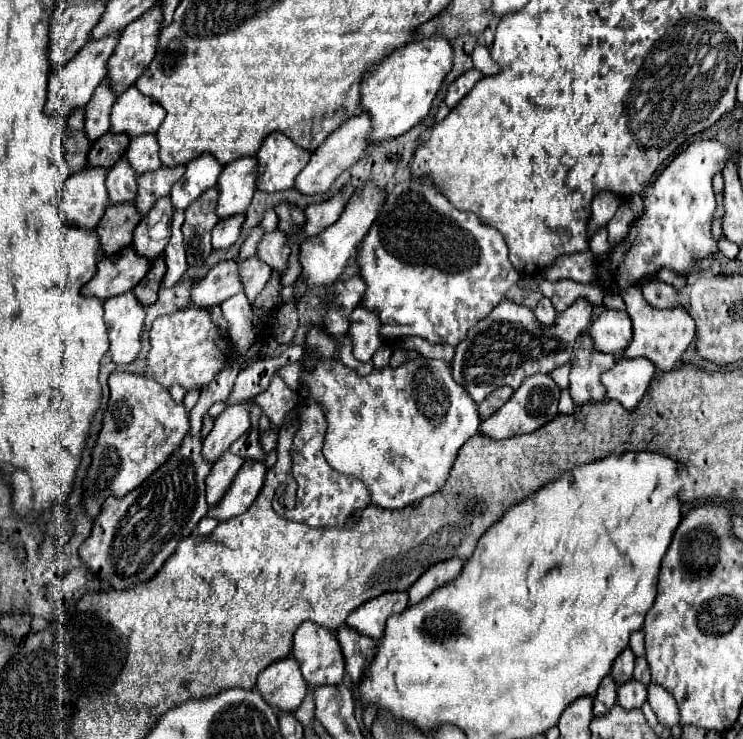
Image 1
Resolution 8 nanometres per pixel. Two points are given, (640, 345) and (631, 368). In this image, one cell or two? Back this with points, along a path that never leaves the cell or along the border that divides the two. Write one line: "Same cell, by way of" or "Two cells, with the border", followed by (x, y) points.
Two cells, with the border (622, 355), (624, 357), (627, 357), (628, 359), (633, 359), (636, 357), (647, 357), (657, 367), (658, 372)

